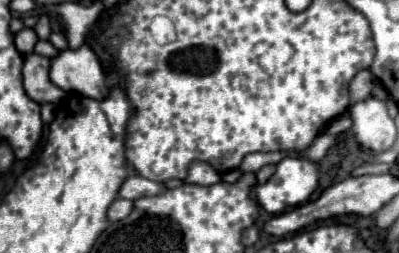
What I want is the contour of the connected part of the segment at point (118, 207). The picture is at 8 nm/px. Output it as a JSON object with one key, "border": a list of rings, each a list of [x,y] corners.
{"border":[[[122,197],[116,199],[116,201],[110,205],[110,209],[108,209],[108,219],[110,219],[110,223],[120,221],[122,217],[128,217],[132,209],[134,209],[134,201],[122,199]]]}

